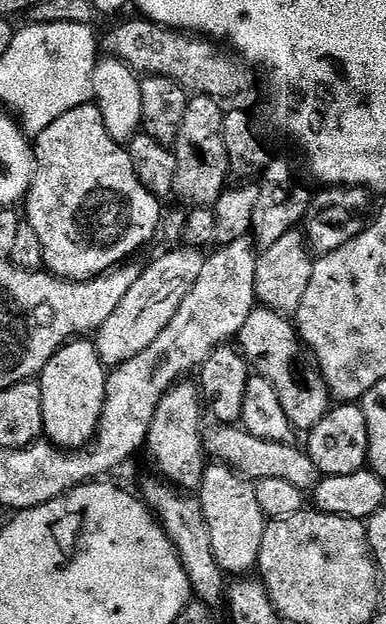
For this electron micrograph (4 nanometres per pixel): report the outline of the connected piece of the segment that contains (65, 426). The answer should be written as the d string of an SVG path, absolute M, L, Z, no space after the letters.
M82 338L71 340L50 359L36 380L40 428L44 434L46 431L45 439L58 450L81 449L91 441L99 424L103 389L98 386L93 388L90 380L102 382L108 372L92 355L91 349L86 349L86 343Z

